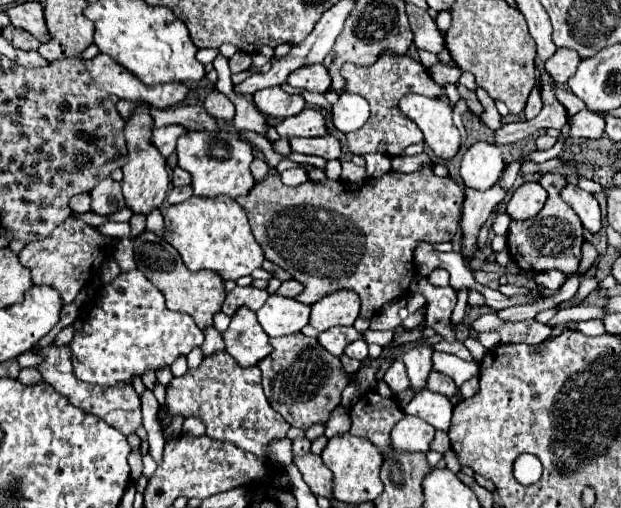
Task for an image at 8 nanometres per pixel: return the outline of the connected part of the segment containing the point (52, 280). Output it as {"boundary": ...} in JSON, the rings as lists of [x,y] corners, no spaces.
{"boundary":[[[76,214],[66,218],[58,230],[54,230],[48,238],[30,242],[18,254],[20,264],[32,270],[32,282],[36,286],[52,286],[60,292],[62,304],[72,304],[74,298],[84,288],[84,280],[100,270],[100,266],[112,258],[116,238],[100,234],[92,224],[80,220]]]}

